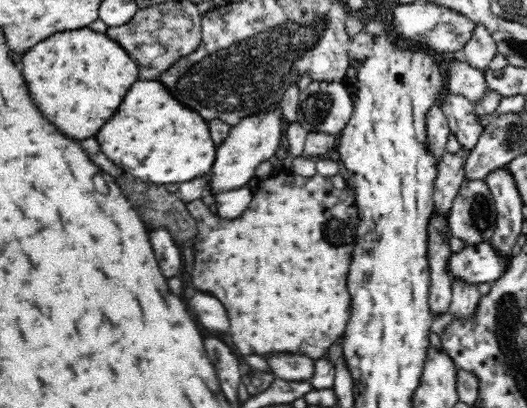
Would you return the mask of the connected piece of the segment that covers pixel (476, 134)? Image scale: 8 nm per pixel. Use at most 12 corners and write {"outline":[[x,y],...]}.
{"outline":[[447,89],[438,105],[462,148],[474,149],[484,130],[472,101]]}

